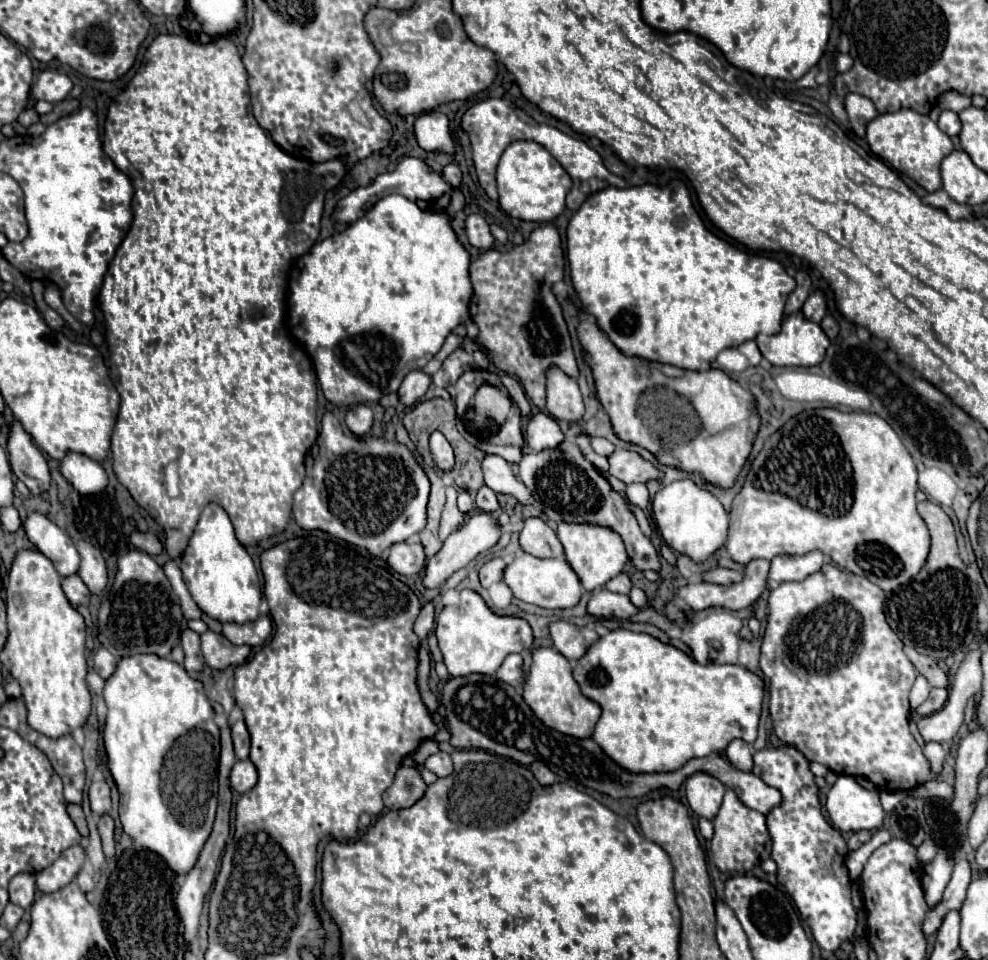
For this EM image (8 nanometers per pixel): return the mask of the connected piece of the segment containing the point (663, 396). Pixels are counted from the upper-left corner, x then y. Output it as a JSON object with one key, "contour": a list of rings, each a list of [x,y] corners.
{"contour":[[[578,308],[576,316],[580,320],[576,328],[578,342],[584,348],[588,366],[592,368],[596,396],[608,412],[614,432],[622,440],[640,444],[642,448],[650,450],[658,456],[662,464],[676,466],[684,472],[700,472],[708,482],[718,484],[722,488],[730,488],[734,484],[734,478],[742,470],[760,428],[760,416],[756,412],[754,396],[718,368],[680,370],[678,376],[668,376],[658,368],[650,368],[648,364],[638,362],[620,352],[616,344],[596,324],[596,318],[592,314]]]}

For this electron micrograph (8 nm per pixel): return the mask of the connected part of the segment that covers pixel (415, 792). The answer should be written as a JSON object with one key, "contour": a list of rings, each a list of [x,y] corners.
{"contour":[[[402,766],[396,772],[394,784],[384,792],[384,804],[390,810],[410,808],[426,792],[426,784],[416,766]]]}

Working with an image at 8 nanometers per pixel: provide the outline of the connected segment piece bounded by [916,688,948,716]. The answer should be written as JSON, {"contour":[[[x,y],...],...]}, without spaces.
{"contour":[[[932,688],[928,700],[926,700],[924,704],[920,704],[920,706],[916,708],[916,712],[918,712],[920,716],[930,716],[930,714],[938,712],[938,710],[944,706],[946,698],[948,698],[948,690],[946,690],[946,688]]]}

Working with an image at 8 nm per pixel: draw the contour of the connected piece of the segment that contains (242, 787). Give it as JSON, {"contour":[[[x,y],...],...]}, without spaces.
{"contour":[[[236,760],[232,774],[230,774],[230,784],[236,792],[244,794],[250,788],[254,788],[258,782],[258,772],[256,766],[250,760]]]}

